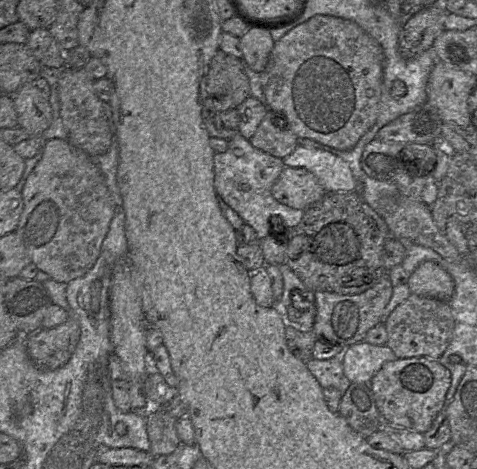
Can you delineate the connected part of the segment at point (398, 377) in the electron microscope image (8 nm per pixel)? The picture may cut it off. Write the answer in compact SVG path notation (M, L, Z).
M411 357L387 362L369 382L383 423L422 434L431 427L435 416L442 411L450 384L451 375L447 368L438 359L428 357Z

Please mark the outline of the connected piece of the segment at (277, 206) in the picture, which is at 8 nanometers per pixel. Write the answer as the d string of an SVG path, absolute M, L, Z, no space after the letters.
M239 132L228 141L228 149L214 153L214 187L217 195L251 226L262 239L269 235L270 226L277 224L282 231L295 227L302 219L304 210L293 209L278 202L271 189L282 170L283 159L267 154L253 147Z

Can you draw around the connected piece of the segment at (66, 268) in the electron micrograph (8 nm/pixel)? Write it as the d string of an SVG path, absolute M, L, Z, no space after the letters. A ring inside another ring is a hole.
M68 140L45 141L41 160L22 190L23 211L16 229L31 262L51 279L68 283L85 275L95 264L116 206L98 166Z

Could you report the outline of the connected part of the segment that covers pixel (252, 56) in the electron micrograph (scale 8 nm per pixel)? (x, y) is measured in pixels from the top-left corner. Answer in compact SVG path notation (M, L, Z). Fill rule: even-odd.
M251 28L239 38L243 63L257 73L264 71L275 45L271 31L263 28Z

